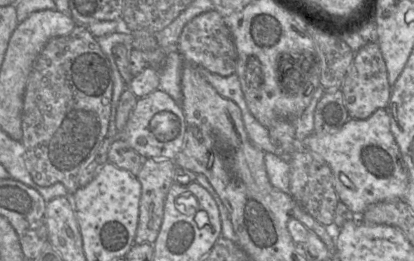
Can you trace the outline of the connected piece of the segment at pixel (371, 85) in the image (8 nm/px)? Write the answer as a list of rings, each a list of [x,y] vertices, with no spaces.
[[[370,42],[354,54],[341,87],[344,105],[352,119],[367,119],[377,109],[387,108],[391,96],[391,86],[380,47],[377,42]]]

